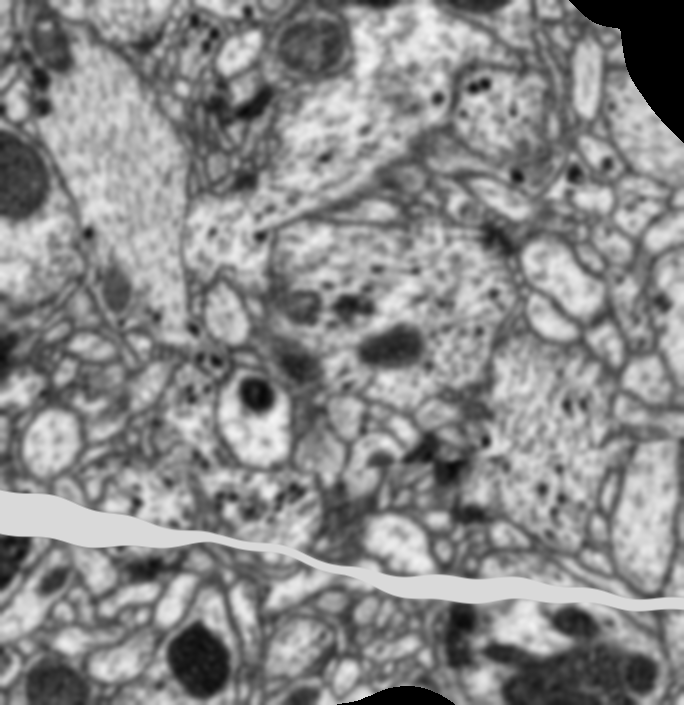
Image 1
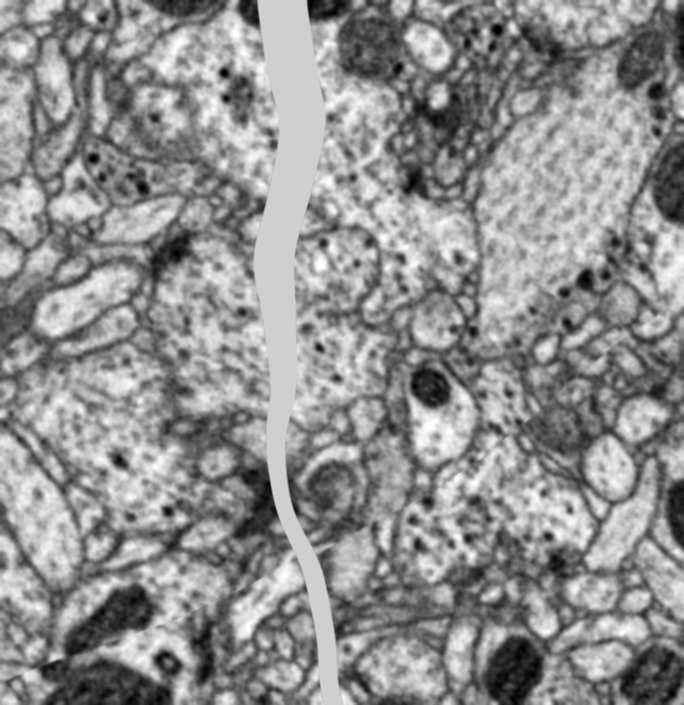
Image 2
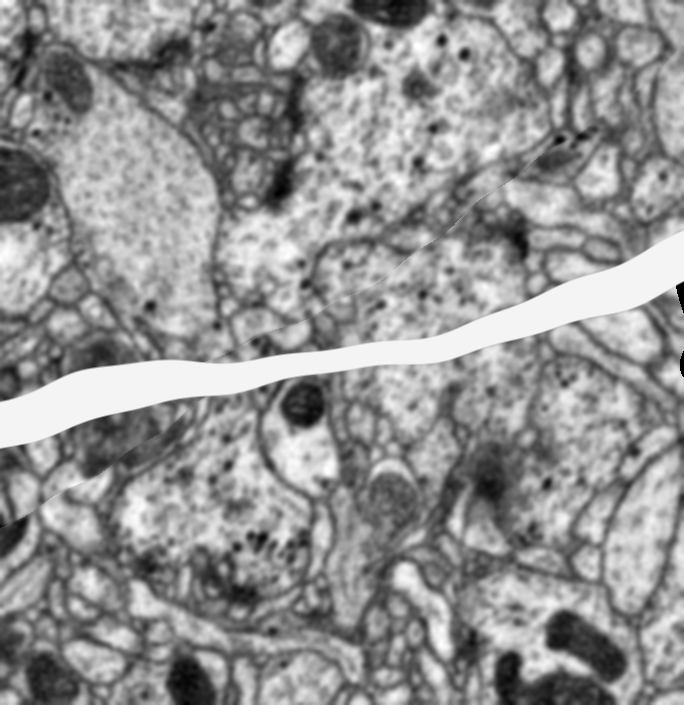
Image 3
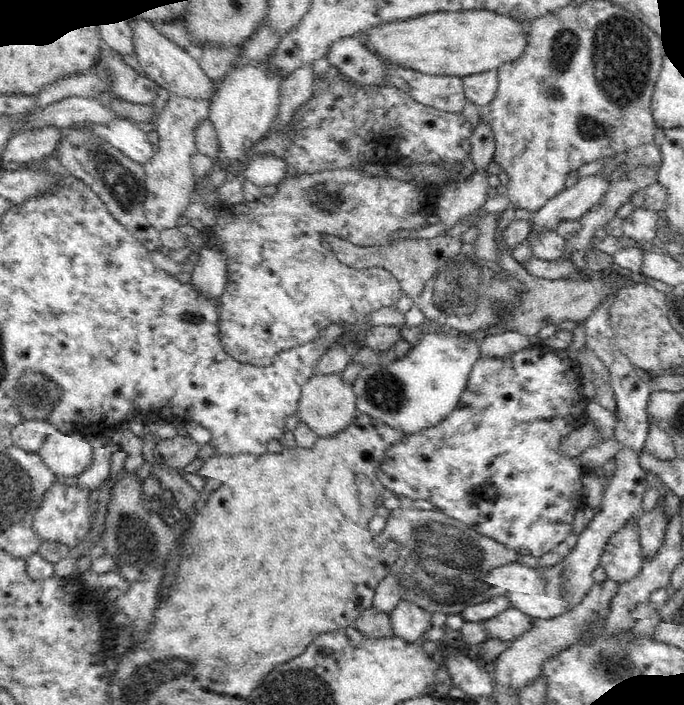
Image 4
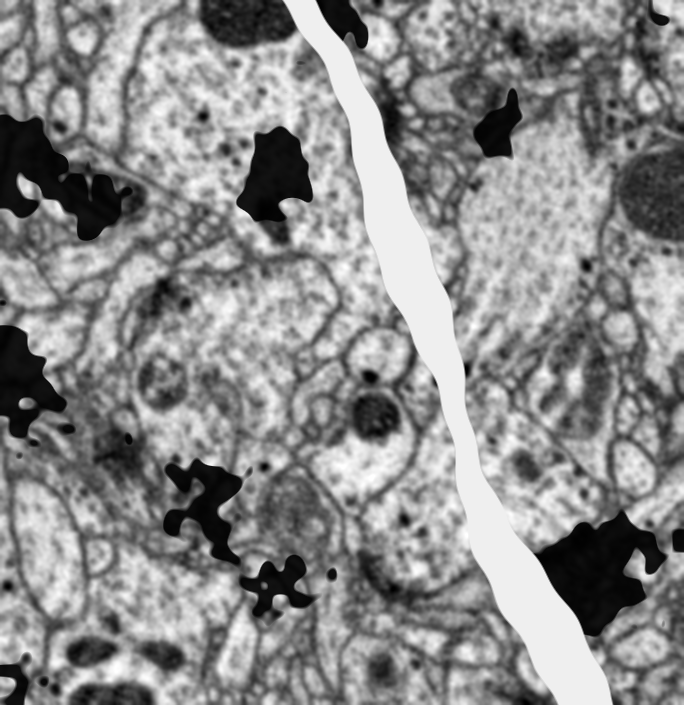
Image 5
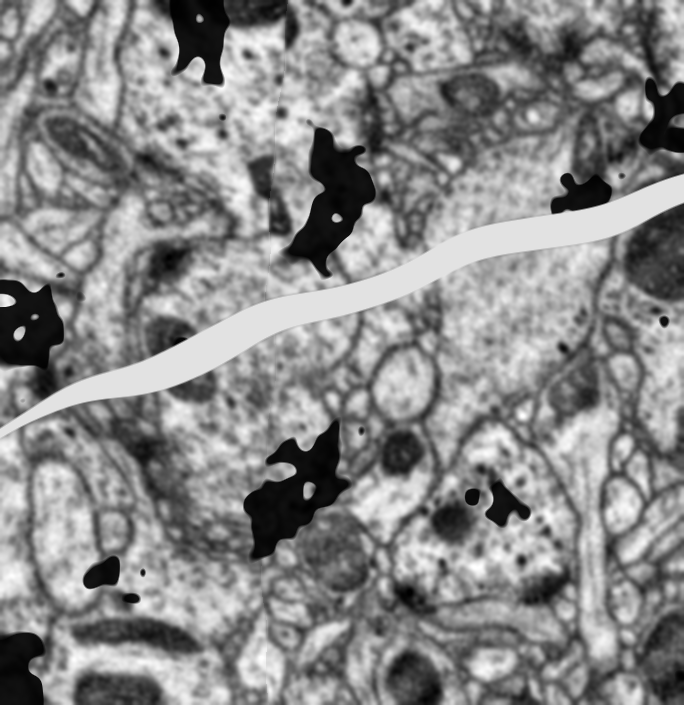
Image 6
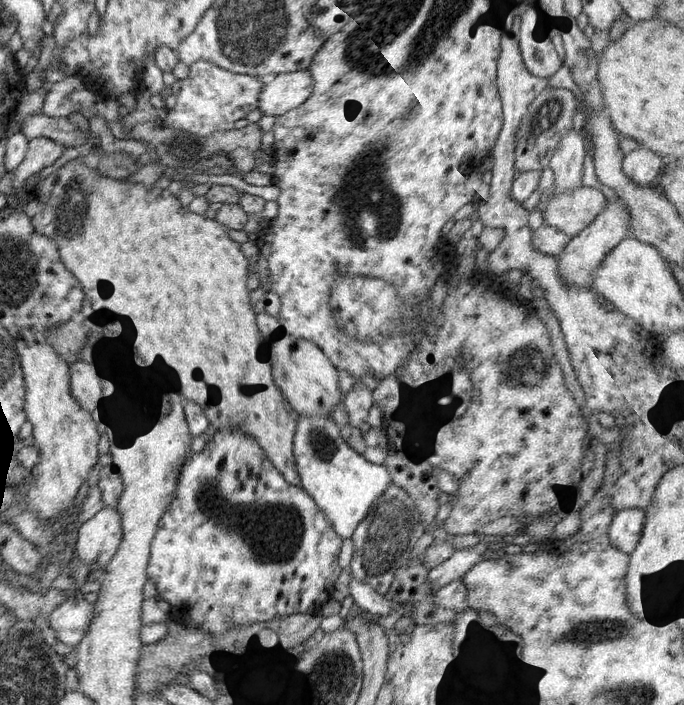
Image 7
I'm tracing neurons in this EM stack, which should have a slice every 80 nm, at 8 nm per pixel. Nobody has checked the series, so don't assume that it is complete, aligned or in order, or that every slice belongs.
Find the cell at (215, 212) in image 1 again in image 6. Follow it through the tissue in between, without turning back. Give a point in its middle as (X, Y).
(234, 85)

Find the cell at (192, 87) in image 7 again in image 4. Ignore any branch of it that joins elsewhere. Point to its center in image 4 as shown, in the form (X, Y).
(63, 513)

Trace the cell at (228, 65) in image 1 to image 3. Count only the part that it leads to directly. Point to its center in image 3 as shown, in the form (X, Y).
(285, 49)

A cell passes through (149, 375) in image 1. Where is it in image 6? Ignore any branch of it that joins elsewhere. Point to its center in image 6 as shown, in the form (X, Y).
(578, 416)

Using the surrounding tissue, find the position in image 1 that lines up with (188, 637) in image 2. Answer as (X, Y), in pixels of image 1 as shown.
(477, 624)

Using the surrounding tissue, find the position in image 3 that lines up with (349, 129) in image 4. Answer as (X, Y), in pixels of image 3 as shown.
(585, 423)

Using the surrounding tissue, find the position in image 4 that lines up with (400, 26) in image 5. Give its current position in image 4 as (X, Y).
(54, 475)

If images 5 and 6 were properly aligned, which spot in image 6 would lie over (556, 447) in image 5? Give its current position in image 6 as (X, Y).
(552, 481)

